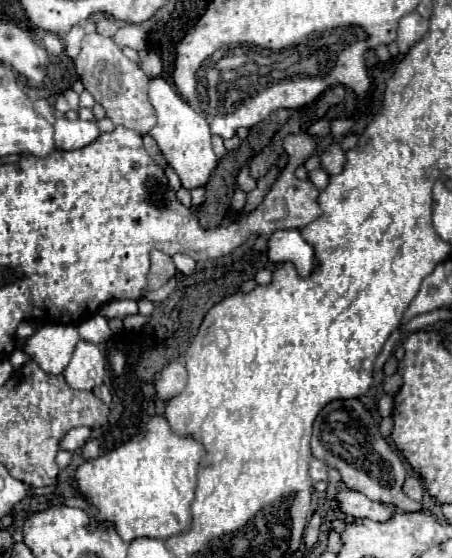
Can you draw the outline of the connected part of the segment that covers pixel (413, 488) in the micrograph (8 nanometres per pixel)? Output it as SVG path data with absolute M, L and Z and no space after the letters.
M406 476L402 490L410 500L416 500L416 502L422 500L422 484L420 484L420 480L416 476Z

